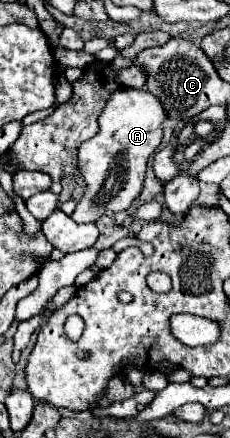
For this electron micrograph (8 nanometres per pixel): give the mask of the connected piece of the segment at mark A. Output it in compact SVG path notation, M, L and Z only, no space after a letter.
M117 89L113 95L109 95L109 101L99 117L99 133L91 137L89 141L81 143L79 147L79 173L87 181L87 193L83 195L81 203L77 205L73 213L73 221L87 223L99 219L107 209L111 213L119 213L131 207L131 203L139 197L145 181L145 169L149 155L159 147L163 139L163 121L167 119L165 107L161 107L159 99L155 95L149 95L147 89Z

